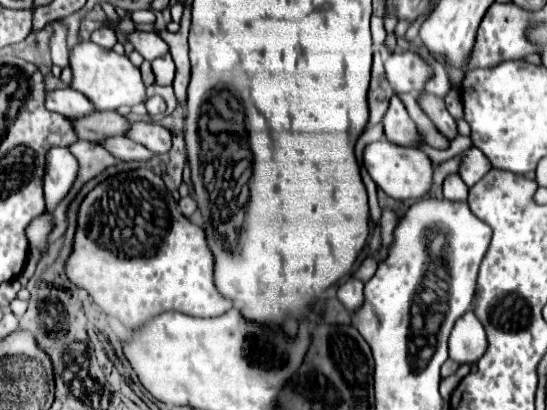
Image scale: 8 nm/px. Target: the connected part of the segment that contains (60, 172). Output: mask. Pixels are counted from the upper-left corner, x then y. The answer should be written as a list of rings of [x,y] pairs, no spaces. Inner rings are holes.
[[[52,148],[46,154],[46,174],[44,174],[44,194],[46,208],[52,210],[70,190],[78,174],[78,162],[68,148]]]

